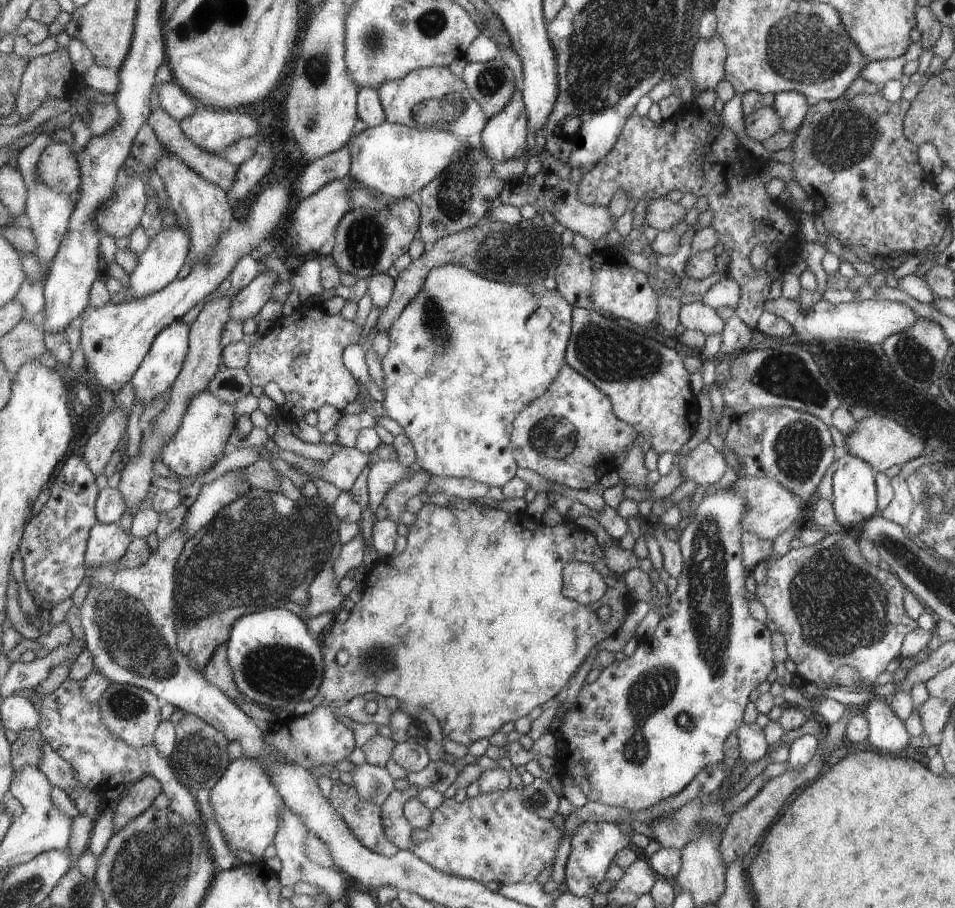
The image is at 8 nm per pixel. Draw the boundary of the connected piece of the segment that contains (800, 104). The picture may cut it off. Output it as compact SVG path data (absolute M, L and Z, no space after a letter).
M782 91L774 98L773 106L781 116L781 129L796 131L810 110L808 99L798 91Z

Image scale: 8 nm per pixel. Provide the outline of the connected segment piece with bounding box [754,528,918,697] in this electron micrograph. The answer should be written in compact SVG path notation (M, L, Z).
M839 529L828 530L828 534L820 540L820 542L810 545L801 546L799 548L790 549L787 553L784 553L782 558L778 560L772 560L767 570L767 581L761 585L757 584L755 588L755 599L764 605L767 612L767 625L768 630L772 632L780 632L785 636L786 648L788 657L796 664L796 675L801 678L805 684L814 684L817 690L814 692L816 697L826 694L827 689L833 684L832 677L836 674L836 671L841 666L849 666L855 668L861 676L861 686L868 687L870 684L874 684L876 676L880 672L884 672L884 668L888 666L890 660L894 660L898 654L900 654L900 642L909 632L912 632L914 628L918 628L917 622L910 620L910 617L906 616L904 612L904 604L902 604L902 596L906 592L904 583L900 582L900 579L889 571L883 571L878 566L870 564L867 559L862 556L860 550L860 541L856 540L854 536L850 536Z

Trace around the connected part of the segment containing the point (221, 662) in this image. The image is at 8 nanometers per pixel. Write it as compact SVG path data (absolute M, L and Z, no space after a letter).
M227 645L220 646L213 655L212 662L204 670L205 679L217 686L232 702L238 706L245 700L243 694L237 689L233 679L233 670L227 659Z

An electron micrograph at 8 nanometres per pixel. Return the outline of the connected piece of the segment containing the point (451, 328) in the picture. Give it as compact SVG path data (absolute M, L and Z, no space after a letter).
M442 265L432 269L427 274L423 289L412 298L403 310L400 318L387 330L389 349L381 367L384 372L385 394L383 410L387 416L396 420L406 431L415 448L415 464L417 470L424 470L434 477L473 478L489 487L502 486L516 476L518 463L511 450L511 434L514 432L514 422L520 413L542 396L559 376L559 370L566 364L566 350L571 338L571 322L574 316L574 307L569 304L556 289L546 289L543 283L532 285L512 285L485 279L483 275L476 275L467 268L458 265Z

